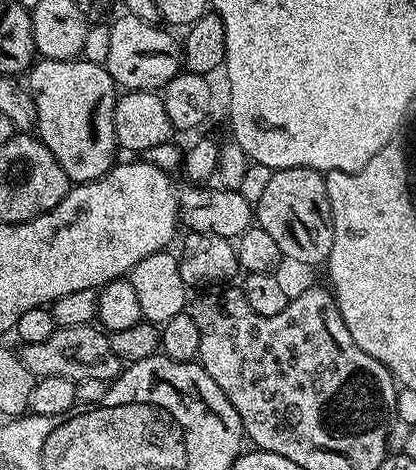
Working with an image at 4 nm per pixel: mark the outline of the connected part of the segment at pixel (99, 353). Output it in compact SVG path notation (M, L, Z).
M94 324L77 327L57 327L42 343L29 343L18 350L19 358L37 379L64 377L77 382L81 379L101 379L111 383L121 372L119 356L113 351L111 338Z

